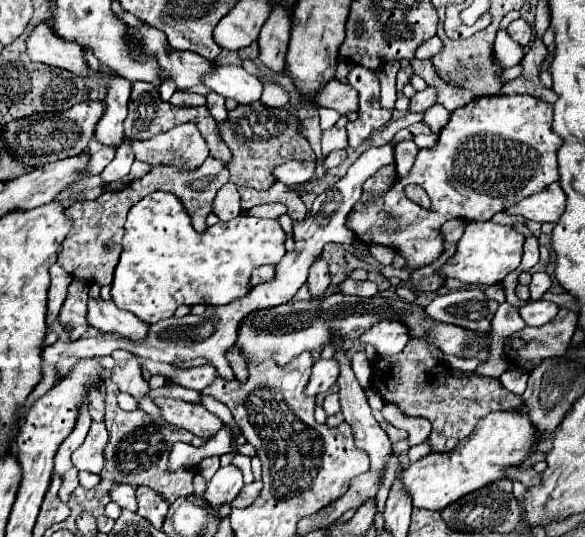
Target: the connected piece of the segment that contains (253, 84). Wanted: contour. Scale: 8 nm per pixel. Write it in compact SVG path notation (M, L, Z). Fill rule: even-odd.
M216 66L216 70L204 78L204 84L220 96L234 98L240 104L252 104L262 96L262 82L242 66Z

